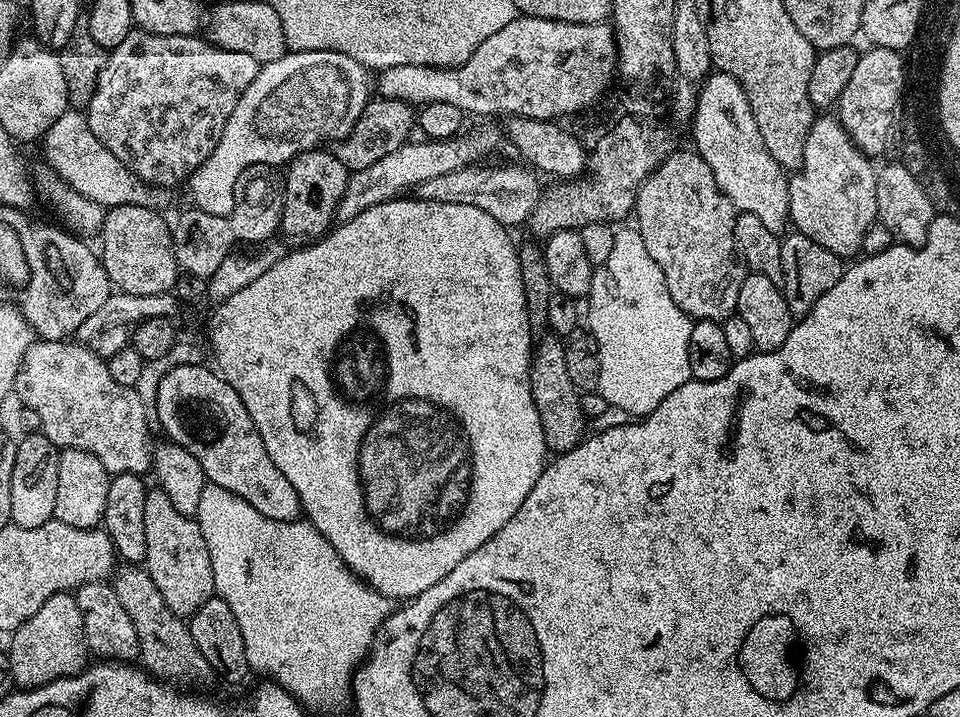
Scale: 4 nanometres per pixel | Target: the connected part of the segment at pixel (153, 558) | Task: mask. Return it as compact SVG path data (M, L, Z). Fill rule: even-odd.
M150 490L146 494L146 558L144 564L150 578L154 578L154 586L158 586L166 606L174 610L174 614L181 618L190 618L198 610L198 606L205 604L216 591L214 586L214 566L210 562L210 550L206 546L206 538L202 538L200 525L193 517L178 514L170 503L170 498L163 490Z

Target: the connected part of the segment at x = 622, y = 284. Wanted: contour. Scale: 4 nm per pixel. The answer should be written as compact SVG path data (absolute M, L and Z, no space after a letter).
M635 227L619 229L614 238L614 250L610 262L595 269L592 274L594 287L588 291L586 303L586 324L596 342L596 352L600 356L599 393L613 409L621 408L629 412L629 417L643 418L653 412L678 386L688 383L692 371L688 361L688 343L693 321L670 298L666 282L658 262L646 254L639 231Z

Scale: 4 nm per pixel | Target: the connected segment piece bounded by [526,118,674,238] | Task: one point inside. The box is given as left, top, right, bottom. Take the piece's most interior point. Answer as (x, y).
(622, 158)

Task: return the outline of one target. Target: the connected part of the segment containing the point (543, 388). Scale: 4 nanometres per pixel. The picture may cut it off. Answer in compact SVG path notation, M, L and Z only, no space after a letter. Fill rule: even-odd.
M555 334L539 337L534 348L532 366L529 371L530 386L534 406L538 410L538 418L542 422L542 434L548 447L548 452L559 454L569 452L580 445L585 439L584 423L586 417L580 409L580 396L577 389L568 383L566 362L564 361L564 340Z

